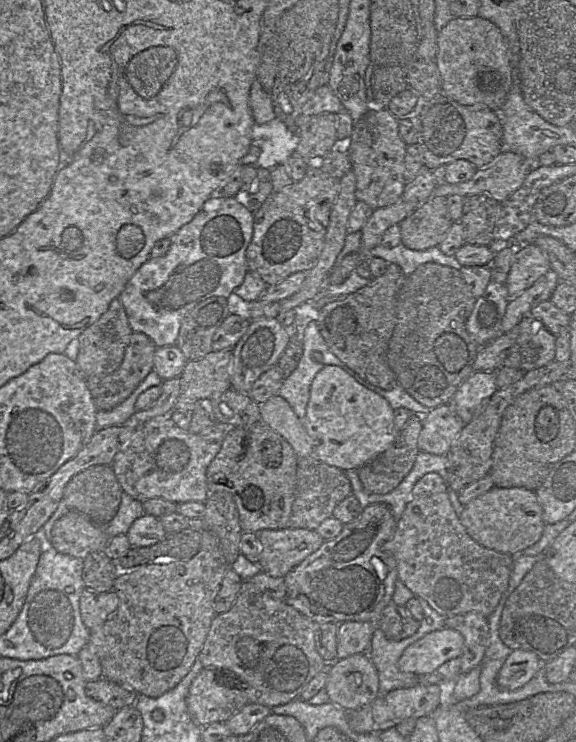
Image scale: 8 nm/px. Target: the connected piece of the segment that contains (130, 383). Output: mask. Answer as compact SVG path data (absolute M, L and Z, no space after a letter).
M133 332L120 366L112 373L86 377L93 403L98 411L111 410L125 401L153 370L156 346L144 333Z

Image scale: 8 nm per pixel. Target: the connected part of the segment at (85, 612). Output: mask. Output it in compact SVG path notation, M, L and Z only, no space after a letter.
M85 588L79 599L80 616L89 630L103 625L117 607L118 596L114 590L96 592Z

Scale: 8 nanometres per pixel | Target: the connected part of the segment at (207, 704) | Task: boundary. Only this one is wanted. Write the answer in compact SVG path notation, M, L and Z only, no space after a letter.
M203 668L193 680L187 696L187 708L199 726L224 723L249 703L244 688L219 685L219 681L225 680L227 677L213 668Z

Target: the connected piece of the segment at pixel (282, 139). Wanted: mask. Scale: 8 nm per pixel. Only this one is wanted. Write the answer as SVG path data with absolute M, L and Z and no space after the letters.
M274 118L265 124L254 124L252 130L251 145L258 147L261 153L255 165L258 169L271 170L278 165L286 165L287 160L293 154L296 154L296 148L299 143L299 136L295 130L289 129L278 118Z

